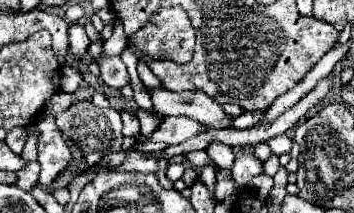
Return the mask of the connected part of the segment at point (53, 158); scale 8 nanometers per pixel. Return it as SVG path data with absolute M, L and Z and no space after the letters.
M50 113L40 115L36 127L40 129L36 149L38 149L38 161L42 165L38 183L42 187L48 187L54 181L54 177L62 169L66 169L66 165L72 161L72 155L66 141L62 139L60 129L56 127L56 119Z

